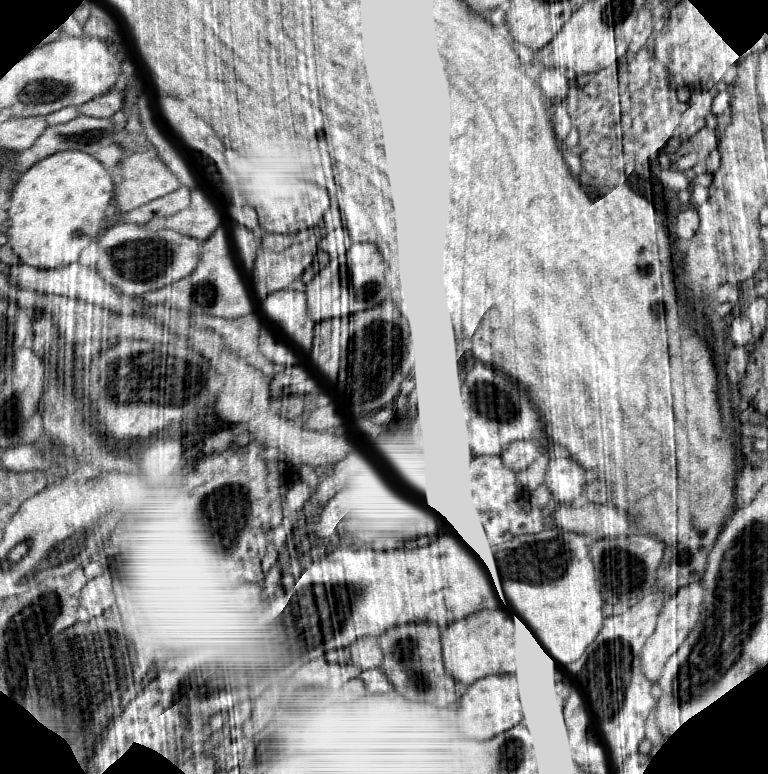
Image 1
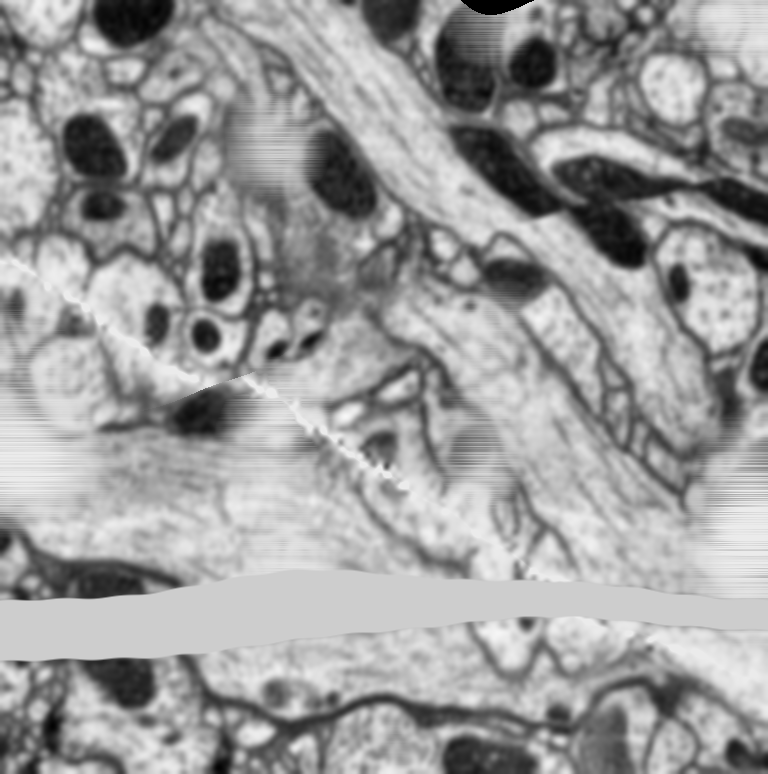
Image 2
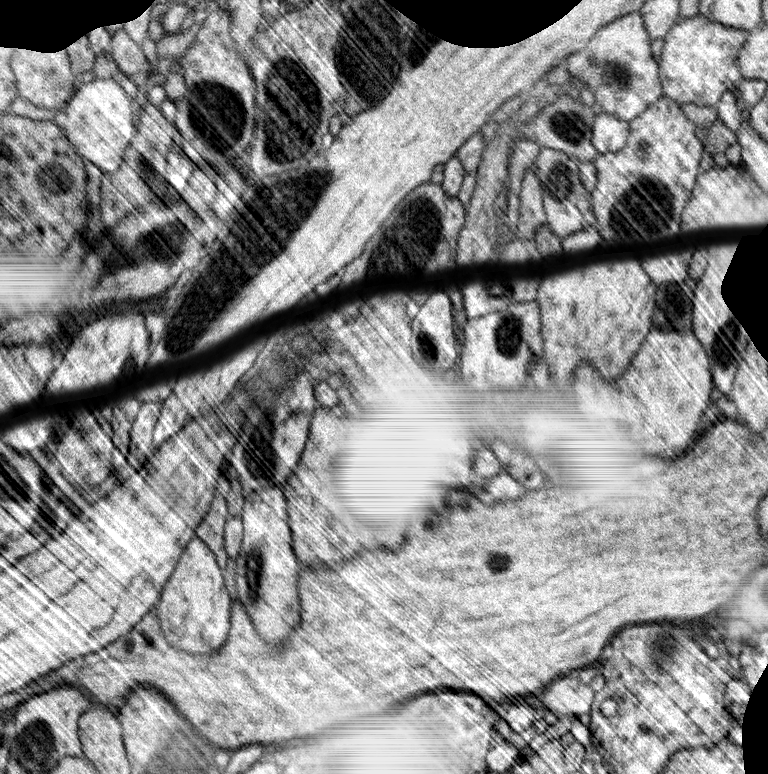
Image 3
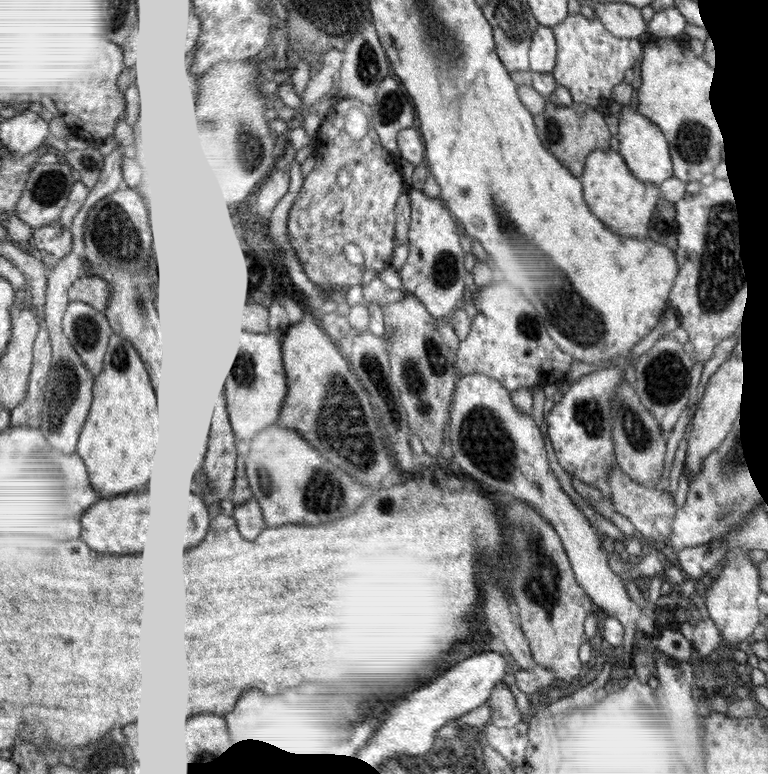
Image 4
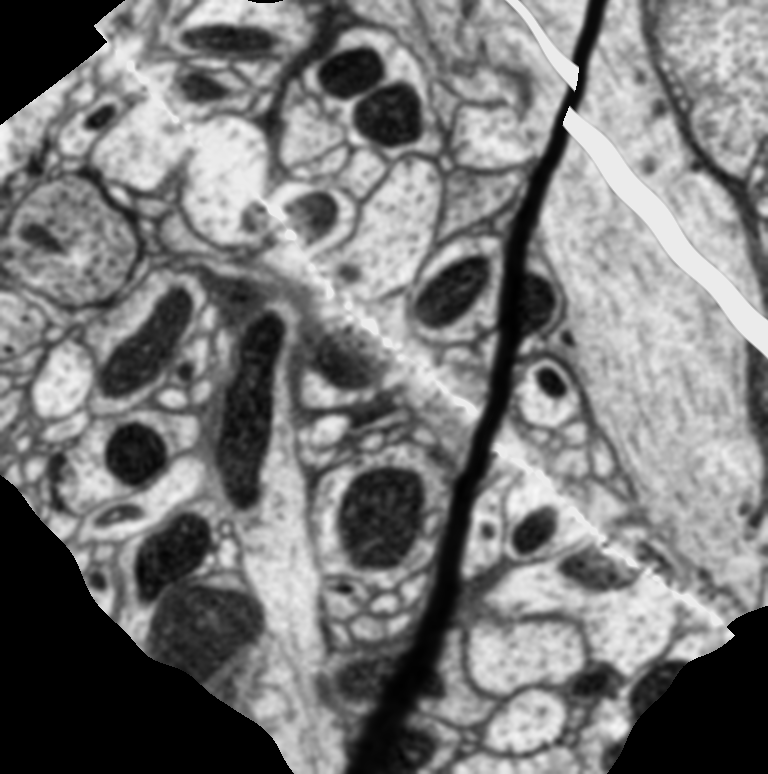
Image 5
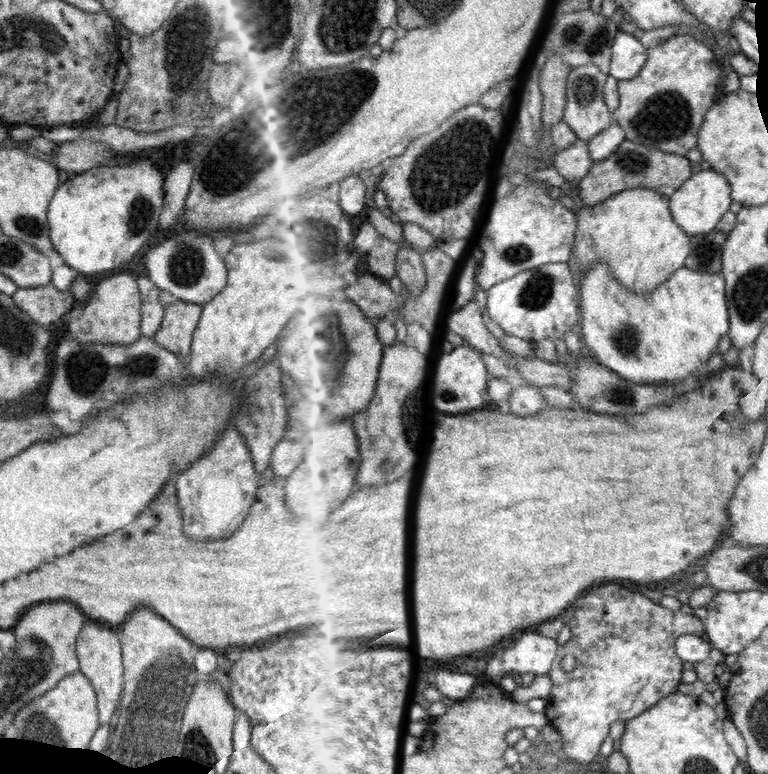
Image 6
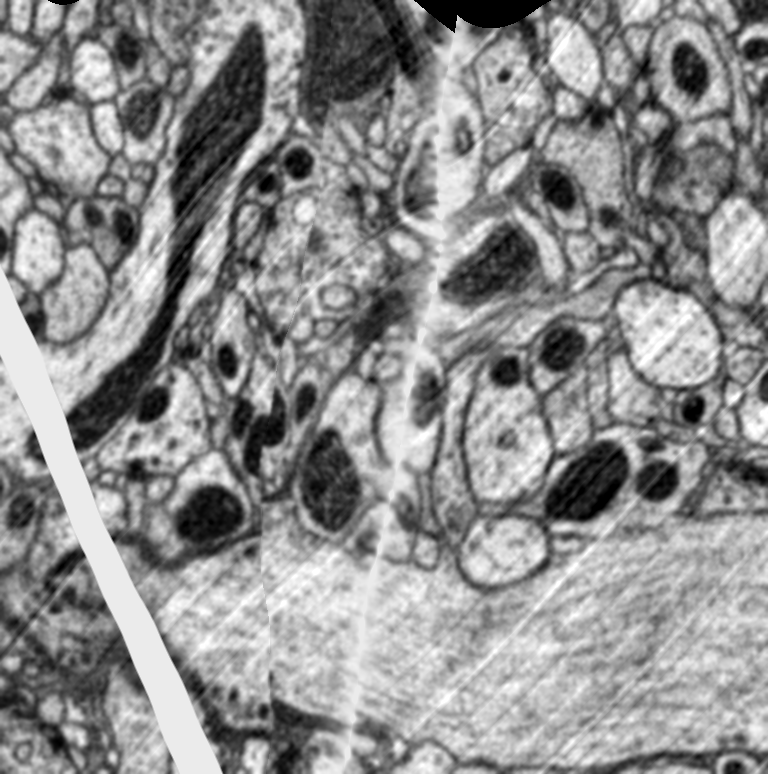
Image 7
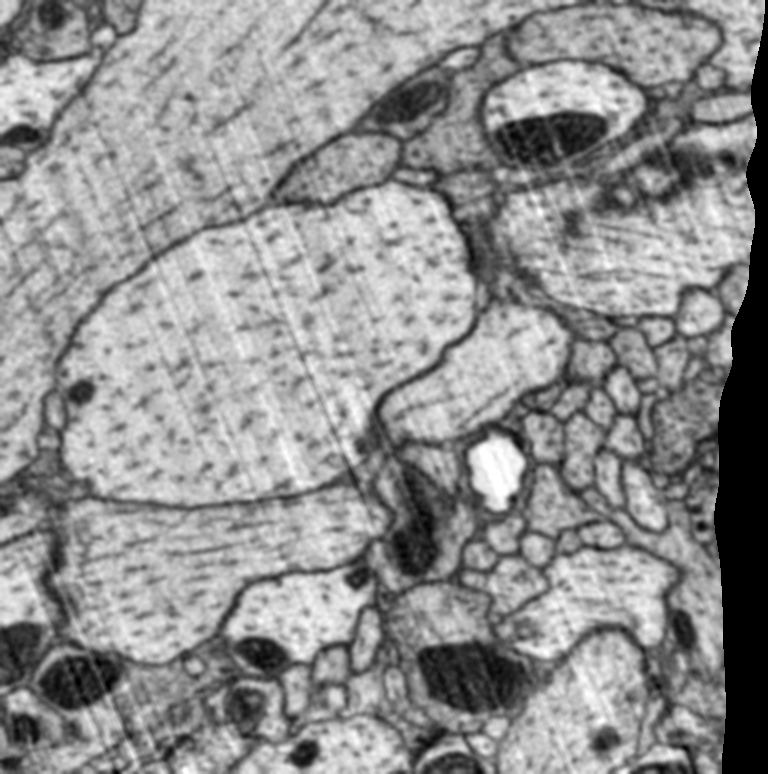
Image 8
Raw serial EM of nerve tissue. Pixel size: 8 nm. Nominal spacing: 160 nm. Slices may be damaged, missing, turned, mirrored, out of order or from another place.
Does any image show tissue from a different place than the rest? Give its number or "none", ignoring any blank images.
8

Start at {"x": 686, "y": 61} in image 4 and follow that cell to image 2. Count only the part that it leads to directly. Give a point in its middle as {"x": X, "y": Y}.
{"x": 9, "y": 163}

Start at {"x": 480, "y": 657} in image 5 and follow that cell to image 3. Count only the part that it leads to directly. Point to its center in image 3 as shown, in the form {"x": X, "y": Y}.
{"x": 594, "y": 302}

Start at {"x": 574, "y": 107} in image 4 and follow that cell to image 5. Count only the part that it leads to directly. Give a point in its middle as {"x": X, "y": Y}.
{"x": 436, "y": 686}

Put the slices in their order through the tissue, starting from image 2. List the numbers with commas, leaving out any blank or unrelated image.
2, 3, 6, 5, 1, 7, 4

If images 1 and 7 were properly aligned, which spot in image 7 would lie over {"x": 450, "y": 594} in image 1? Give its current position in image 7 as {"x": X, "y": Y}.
{"x": 133, "y": 316}

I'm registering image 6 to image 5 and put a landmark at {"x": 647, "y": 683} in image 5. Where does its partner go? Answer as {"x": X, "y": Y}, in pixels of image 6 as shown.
{"x": 738, "y": 285}

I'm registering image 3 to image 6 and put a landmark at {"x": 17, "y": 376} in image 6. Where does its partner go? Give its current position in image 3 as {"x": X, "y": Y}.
{"x": 2, "y": 504}

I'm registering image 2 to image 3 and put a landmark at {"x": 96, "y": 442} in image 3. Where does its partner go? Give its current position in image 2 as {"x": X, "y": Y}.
{"x": 672, "y": 428}

